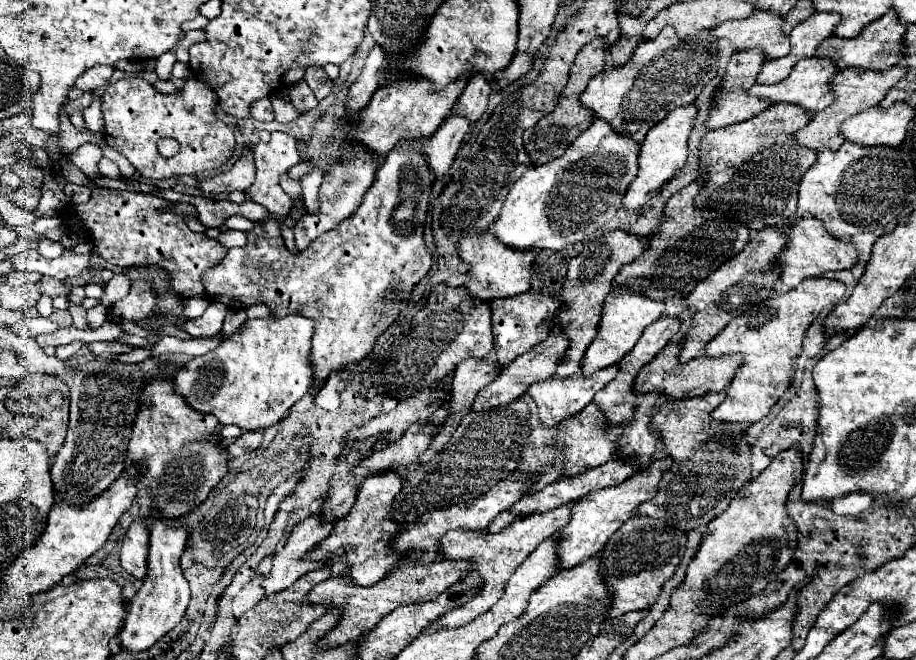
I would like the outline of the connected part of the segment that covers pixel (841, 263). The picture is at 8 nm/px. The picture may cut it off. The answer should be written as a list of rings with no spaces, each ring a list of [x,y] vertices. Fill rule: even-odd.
[[[802,217],[796,219],[794,223],[782,227],[786,245],[782,249],[782,255],[778,255],[776,267],[780,269],[778,279],[786,287],[798,287],[804,279],[818,277],[828,271],[838,271],[838,269],[850,269],[856,263],[856,249],[848,241],[838,241],[828,235],[824,225],[812,217]]]

